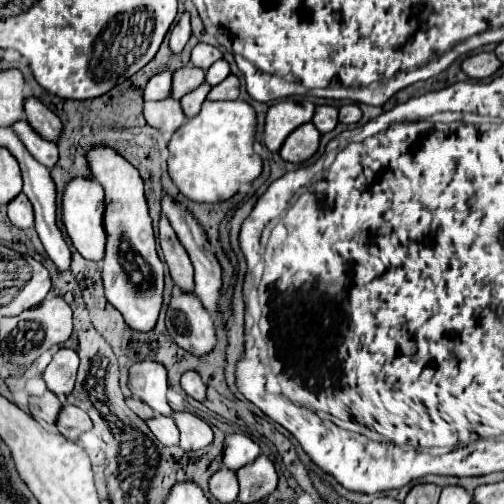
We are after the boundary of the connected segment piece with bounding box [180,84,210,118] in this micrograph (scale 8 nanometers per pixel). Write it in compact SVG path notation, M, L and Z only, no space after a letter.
M202 84L202 86L198 86L196 90L192 90L192 92L188 92L186 96L182 96L180 106L182 106L186 118L192 118L192 116L196 116L196 114L200 112L200 106L202 106L202 102L206 100L206 94L208 94L208 92L210 92L210 86L208 86L208 84Z

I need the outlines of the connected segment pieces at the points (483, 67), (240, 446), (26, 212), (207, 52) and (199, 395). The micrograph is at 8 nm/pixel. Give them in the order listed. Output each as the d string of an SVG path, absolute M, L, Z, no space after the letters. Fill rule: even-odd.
M480 52L462 60L462 72L474 80L482 80L492 76L500 68L500 64L502 62L494 56L494 52Z
M228 434L224 440L224 466L232 472L238 472L238 468L250 464L260 456L258 444L254 444L244 434Z
M20 192L20 196L12 198L8 202L8 218L14 226L18 228L30 228L34 224L34 212L32 212L32 204L28 206L28 198Z
M198 42L192 50L192 56L190 56L190 62L196 66L196 68L202 68L202 70L208 70L216 60L222 58L222 52L216 48L216 46L210 46L210 44L204 44L204 42Z
M188 370L180 376L180 386L184 388L186 394L190 394L192 398L196 400L204 400L204 394L206 394L206 386L202 384L200 376L194 372L194 370Z

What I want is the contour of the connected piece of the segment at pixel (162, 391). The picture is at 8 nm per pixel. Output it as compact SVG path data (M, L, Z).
M140 360L128 372L128 388L134 398L148 404L154 412L172 416L172 408L166 402L168 370L156 360Z

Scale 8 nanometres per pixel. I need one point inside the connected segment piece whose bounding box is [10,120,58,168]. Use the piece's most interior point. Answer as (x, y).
(44, 151)

